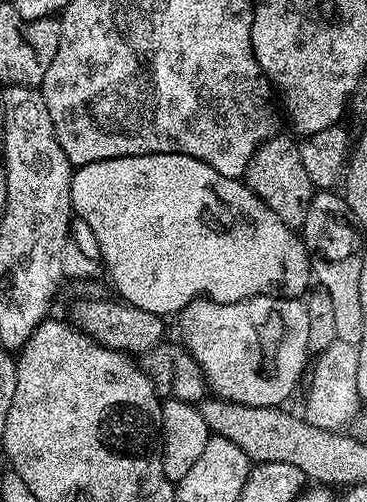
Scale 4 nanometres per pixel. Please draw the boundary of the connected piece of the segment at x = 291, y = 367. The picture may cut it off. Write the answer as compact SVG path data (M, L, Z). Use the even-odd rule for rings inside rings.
M262 295L260 297L247 297L242 301L212 301L210 297L197 297L191 303L187 303L182 307L179 314L181 320L181 337L189 354L197 360L199 367L205 373L205 380L208 388L212 390L216 396L235 403L243 403L251 407L281 407L286 403L285 400L292 395L297 389L297 384L301 381L301 376L306 376L305 364L309 361L309 353L311 354L311 346L309 344L308 335L308 319L307 307L305 301L301 299L294 299L291 297L282 297L280 295Z

